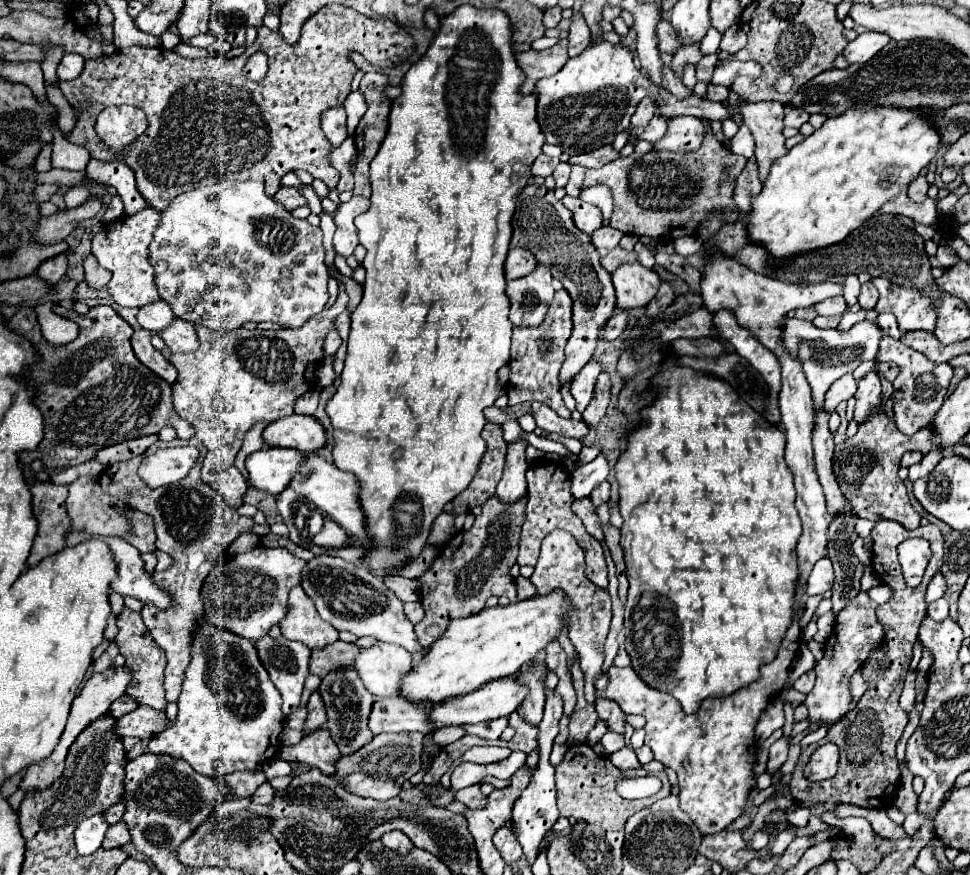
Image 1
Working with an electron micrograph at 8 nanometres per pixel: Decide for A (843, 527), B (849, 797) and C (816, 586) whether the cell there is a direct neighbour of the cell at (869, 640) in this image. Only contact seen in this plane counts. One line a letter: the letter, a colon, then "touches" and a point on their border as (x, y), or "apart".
A: touches (848, 605)
B: touches (874, 649)
C: apart

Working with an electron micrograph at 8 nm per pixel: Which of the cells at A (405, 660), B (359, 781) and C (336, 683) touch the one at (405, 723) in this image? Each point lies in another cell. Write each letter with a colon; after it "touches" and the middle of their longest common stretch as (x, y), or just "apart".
A: touches (386, 697)
B: touches (401, 731)
C: touches (367, 722)

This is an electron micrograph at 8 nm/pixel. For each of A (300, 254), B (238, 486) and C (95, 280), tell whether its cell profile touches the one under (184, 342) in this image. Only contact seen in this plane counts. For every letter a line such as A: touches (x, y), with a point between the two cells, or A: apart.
A: touches (185, 320)
B: apart
C: apart

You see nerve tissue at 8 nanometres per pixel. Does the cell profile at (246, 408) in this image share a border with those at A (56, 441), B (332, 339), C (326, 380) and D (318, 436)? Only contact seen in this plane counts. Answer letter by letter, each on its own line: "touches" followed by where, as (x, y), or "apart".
A: touches (179, 415)
B: touches (323, 342)
C: touches (315, 371)
D: touches (280, 417)

